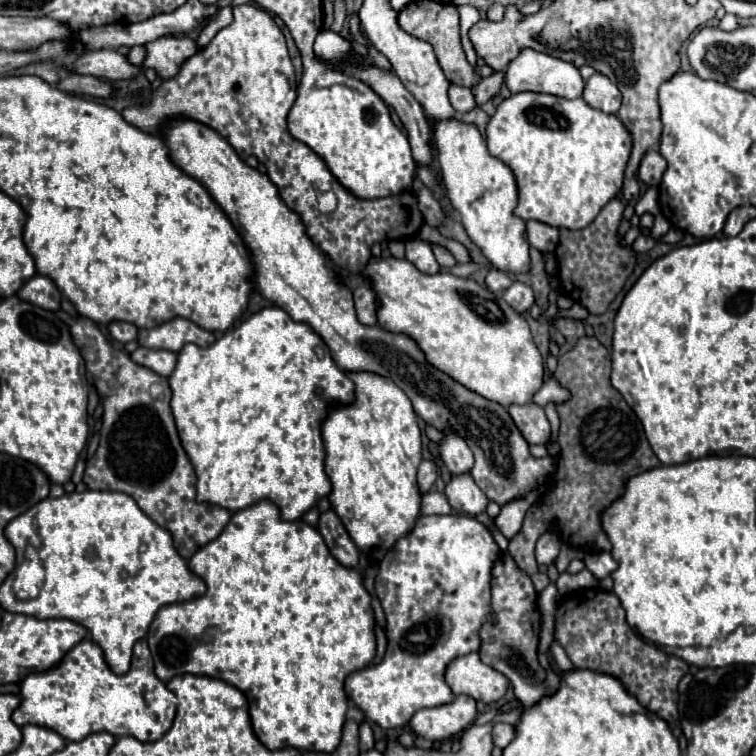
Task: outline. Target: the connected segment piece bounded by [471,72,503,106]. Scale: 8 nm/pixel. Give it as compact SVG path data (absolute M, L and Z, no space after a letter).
M495 72L495 74L487 76L487 78L481 78L481 80L471 88L477 106L481 106L481 104L485 104L487 100L491 100L491 98L499 92L501 82L503 82L503 74L501 74L501 72Z

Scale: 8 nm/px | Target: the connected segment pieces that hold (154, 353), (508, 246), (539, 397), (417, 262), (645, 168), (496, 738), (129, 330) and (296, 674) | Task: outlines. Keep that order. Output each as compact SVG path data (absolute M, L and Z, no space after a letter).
M137 348L131 354L133 362L157 372L159 376L169 376L177 364L177 354L169 350L151 350L151 348Z
M441 120L435 122L433 134L437 144L437 162L449 202L459 212L461 224L465 226L471 242L479 246L483 256L497 270L513 274L529 272L529 242L525 222L513 216L517 206L517 184L509 166L487 152L483 136L471 124L459 120Z
M549 378L549 380L541 386L541 390L533 396L533 402L539 404L539 406L547 406L549 402L553 402L553 404L563 404L563 402L567 402L567 400L569 400L569 390L563 388L555 378Z
M409 240L407 244L405 244L405 250L407 250L407 260L417 268L417 270L421 270L421 272L425 272L425 274L435 274L435 272L439 272L439 264L437 264L437 260L435 260L435 256L433 256L433 250L429 248L429 244L427 242L423 242L423 240Z
M649 150L649 152L645 152L645 156L639 164L639 178L649 186L659 186L665 168L667 168L667 162L665 162L665 158L661 158L659 150Z
M505 722L495 724L495 728L493 728L493 742L495 742L495 746L505 748L505 746L509 746L509 742L513 738L515 738L515 726L513 724L505 724Z
M111 322L109 326L109 334L111 338L115 338L117 342L131 342L137 338L137 326L129 324L129 322Z
M263 500L251 508L235 512L233 518L229 520L229 524L219 534L219 538L209 542L207 546L203 546L201 550L197 550L193 554L193 558L189 560L189 568L205 580L207 592L201 598L169 604L157 612L157 618L153 620L151 630L147 634L147 642L151 648L153 660L155 660L155 674L159 676L159 680L169 682L169 678L179 676L179 674L201 674L201 676L211 676L211 678L229 682L247 696L249 712L251 712L251 720L253 720L253 730L255 730L257 738L269 750L297 748L297 750L331 754L337 748L337 742L341 742L341 730L343 730L345 714L347 714L347 706L349 706L347 704L349 700L347 700L347 694L343 688L345 678L351 672L365 668L375 658L375 652L377 652L375 612L371 606L371 594L363 586L363 574L357 568L341 566L331 556L331 552L325 546L325 540L321 538L321 534L313 526L305 524L303 520L295 520L295 522L283 520L277 506L273 506L273 502L267 502L267 500Z

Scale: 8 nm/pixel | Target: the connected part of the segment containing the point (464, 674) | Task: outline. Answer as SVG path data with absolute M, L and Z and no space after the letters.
M477 652L453 660L445 678L453 694L467 694L485 704L501 700L509 690L509 680L501 672L483 664Z

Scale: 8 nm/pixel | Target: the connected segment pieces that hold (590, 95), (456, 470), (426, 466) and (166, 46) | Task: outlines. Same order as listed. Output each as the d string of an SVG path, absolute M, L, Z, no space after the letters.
M595 72L587 80L583 100L589 106L593 106L605 114L617 114L617 110L621 106L621 92L605 74Z
M445 432L445 440L439 446L439 452L451 474L465 474L473 468L473 454L465 440L455 432Z
M423 460L421 466L419 466L419 472L417 472L417 482L419 482L419 488L421 488L423 494L433 486L435 478L437 478L435 460Z
M161 36L153 42L145 44L145 62L143 68L153 68L161 78L173 78L181 64L191 58L197 52L197 42L183 36L183 38L175 38L175 36Z

